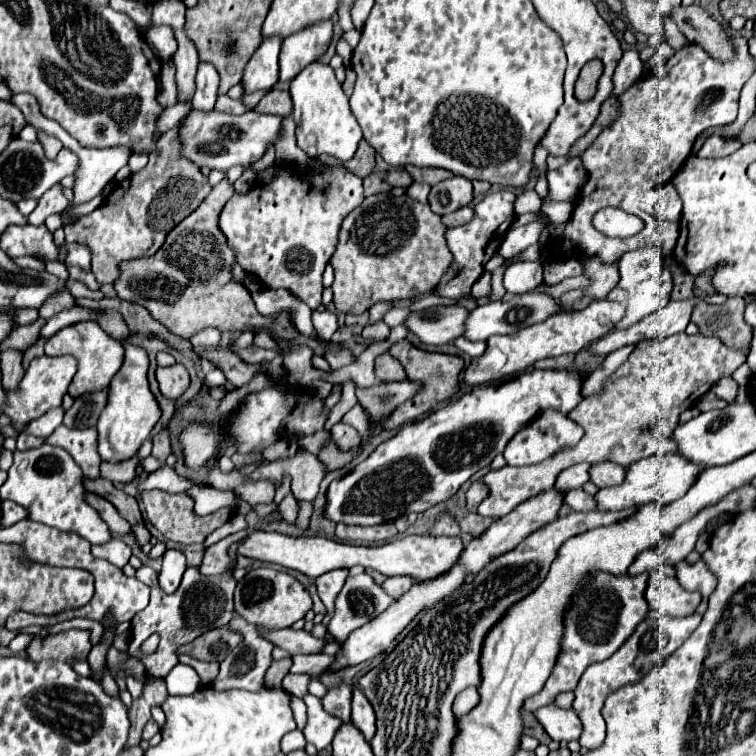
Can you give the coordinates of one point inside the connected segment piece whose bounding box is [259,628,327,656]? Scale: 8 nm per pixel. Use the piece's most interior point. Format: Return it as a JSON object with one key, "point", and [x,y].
{"point":[294,641]}

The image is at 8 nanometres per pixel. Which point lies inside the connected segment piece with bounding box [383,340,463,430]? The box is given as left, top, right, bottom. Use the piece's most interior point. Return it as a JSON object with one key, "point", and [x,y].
{"point":[439,373]}

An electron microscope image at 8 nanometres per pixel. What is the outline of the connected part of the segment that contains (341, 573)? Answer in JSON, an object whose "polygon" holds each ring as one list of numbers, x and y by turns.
{"polygon":[[333,570,333,572,327,572,327,574,323,574,323,576,317,578,317,592,319,592,319,598,323,600,323,604,327,608,327,612,325,612,322,620,322,624,325,627,333,617,335,598,341,592,347,576,349,576,349,570]]}

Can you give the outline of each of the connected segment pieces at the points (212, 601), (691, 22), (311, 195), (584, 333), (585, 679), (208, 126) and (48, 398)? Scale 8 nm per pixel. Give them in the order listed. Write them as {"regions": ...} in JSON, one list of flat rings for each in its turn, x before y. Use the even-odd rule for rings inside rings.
{"regions":[[[145,564,137,570,137,580,145,582,151,588,151,602,145,610,141,610,135,618,133,618,133,640,129,644,129,654,133,658,141,658,141,662,145,664,145,670,149,676,153,678,165,678,169,674,169,670,179,664,179,648,183,644,193,642,195,638,199,638,201,634,205,634,207,630,215,630,221,626,227,626,229,620,235,616,235,608,233,608,233,592,237,586,237,580,233,578,233,570,229,568,223,574,215,574,215,576,205,576,199,572,199,566,191,566,185,570,183,582,177,588,177,592,173,594,165,594,157,584,155,584,155,570],[157,632,161,636,161,644,157,648,157,652,149,658,143,658,139,652,139,646,143,644,143,640]],[[675,6,671,12,671,20,679,26,689,42,701,44,705,50,709,50,711,56,727,60,727,56,733,54,729,36,701,6]],[[313,160,307,168,285,166,273,184,255,184,247,194,235,194,223,208,219,224,229,240,229,246,237,252,237,264,259,276,265,288,285,288,299,296,311,310,321,306,323,292,323,270,337,248,341,222,349,212,361,206,365,200,361,178,347,172,345,168,331,168,327,172,317,172]],[[609,300,591,302,587,308,575,314,559,312,557,316,551,316,551,320,523,328,517,334,493,335,487,340,486,350,482,356,465,367,463,382,470,385,485,384,515,372,525,372,527,368,533,368,537,360,579,352,593,340,599,340,601,336,605,336,605,332,609,332,625,316,625,310,627,306,623,302,609,302]],[[649,612,649,616,637,626,637,630,631,634,631,638,605,662,597,662,591,664,585,674,579,680,579,686,575,690,575,702,573,702,573,710,577,712,577,716,583,722,583,736,579,738,581,746,591,750,603,744,605,740,605,718,601,714,605,698,627,686,627,684,635,684,643,678,643,674,647,670,651,670,655,664,663,664,691,634,693,630,699,626,701,622,701,614,693,614,687,618,671,618,671,616,661,616,657,612]],[[189,112,185,118,185,126,181,128,183,152,189,160,197,162,197,166,207,170,223,170,227,172,231,166,249,168,257,162,265,152,267,146,275,146,277,140,283,136,283,116,269,116,257,112,245,112,241,116,223,114,223,112]],[[43,354,39,358,33,358,23,380,21,380,21,388,17,392,7,392,7,402,5,402,3,412,7,416,11,416,15,428,21,432,23,424,27,424,29,420,39,418,49,408,61,406,61,398,67,392,75,372,77,372,77,360,69,354,67,356,47,356,47,354]]]}

